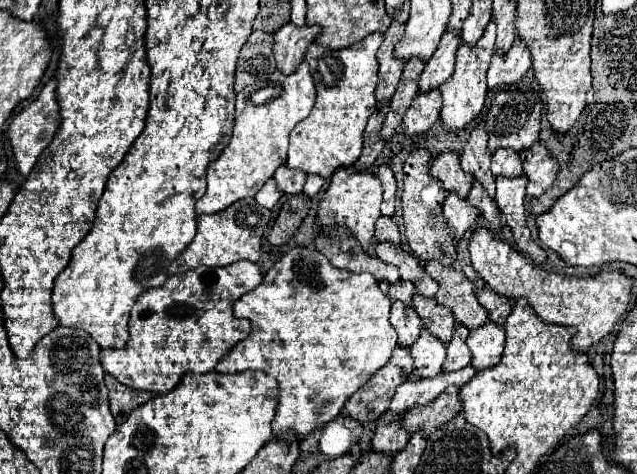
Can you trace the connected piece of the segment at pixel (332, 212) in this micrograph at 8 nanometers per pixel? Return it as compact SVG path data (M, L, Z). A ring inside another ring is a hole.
M341 167L333 173L331 183L329 183L321 203L319 203L317 227L327 227L327 225L333 225L333 223L347 225L353 231L353 235L357 237L357 241L361 243L361 247L365 251L369 251L373 231L375 231L375 221L381 215L381 211L379 211L381 195L383 195L383 185L381 185L379 177L375 177L371 173L355 171L353 167Z

